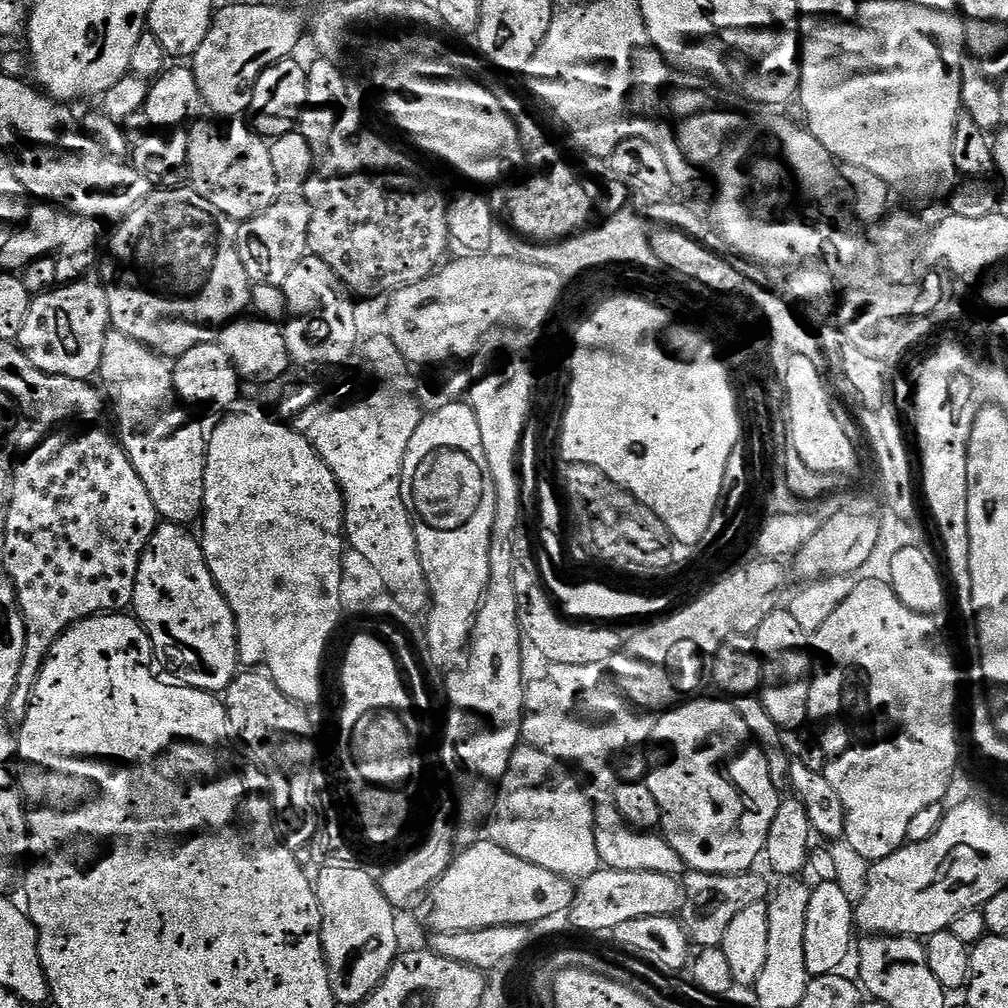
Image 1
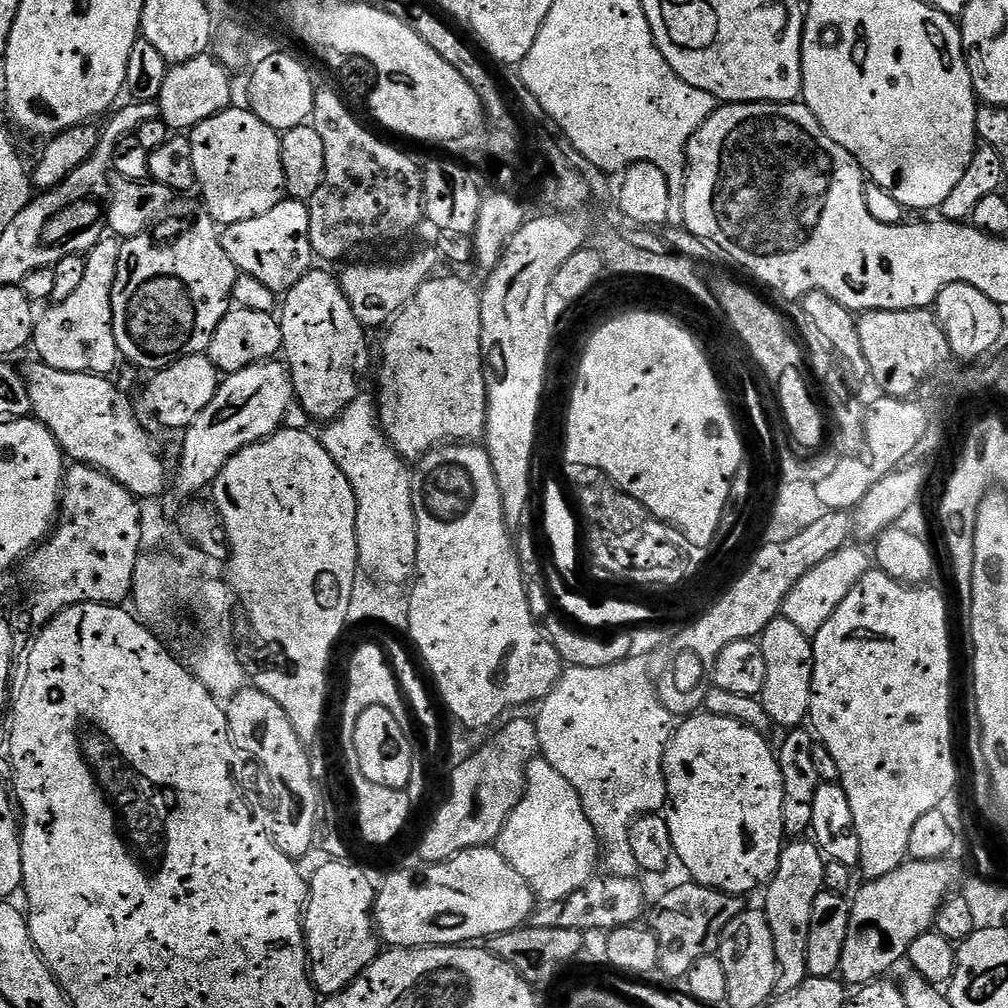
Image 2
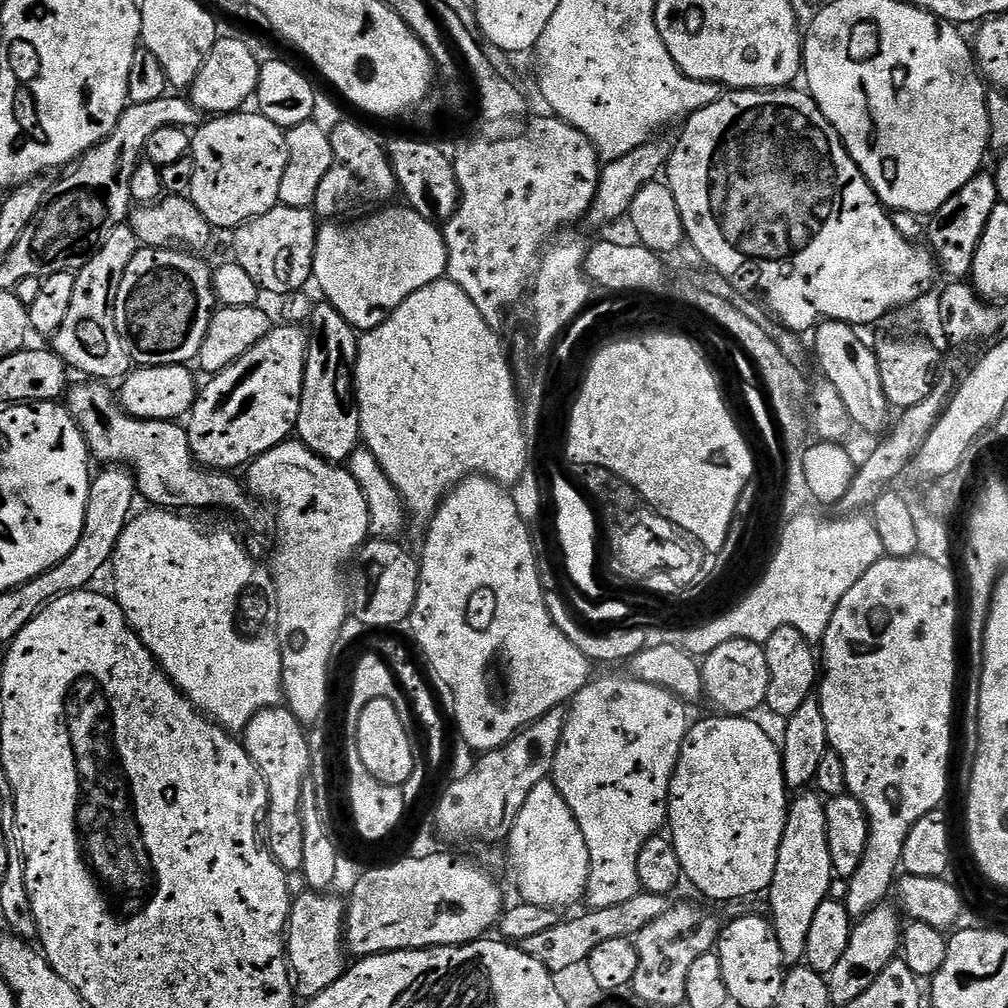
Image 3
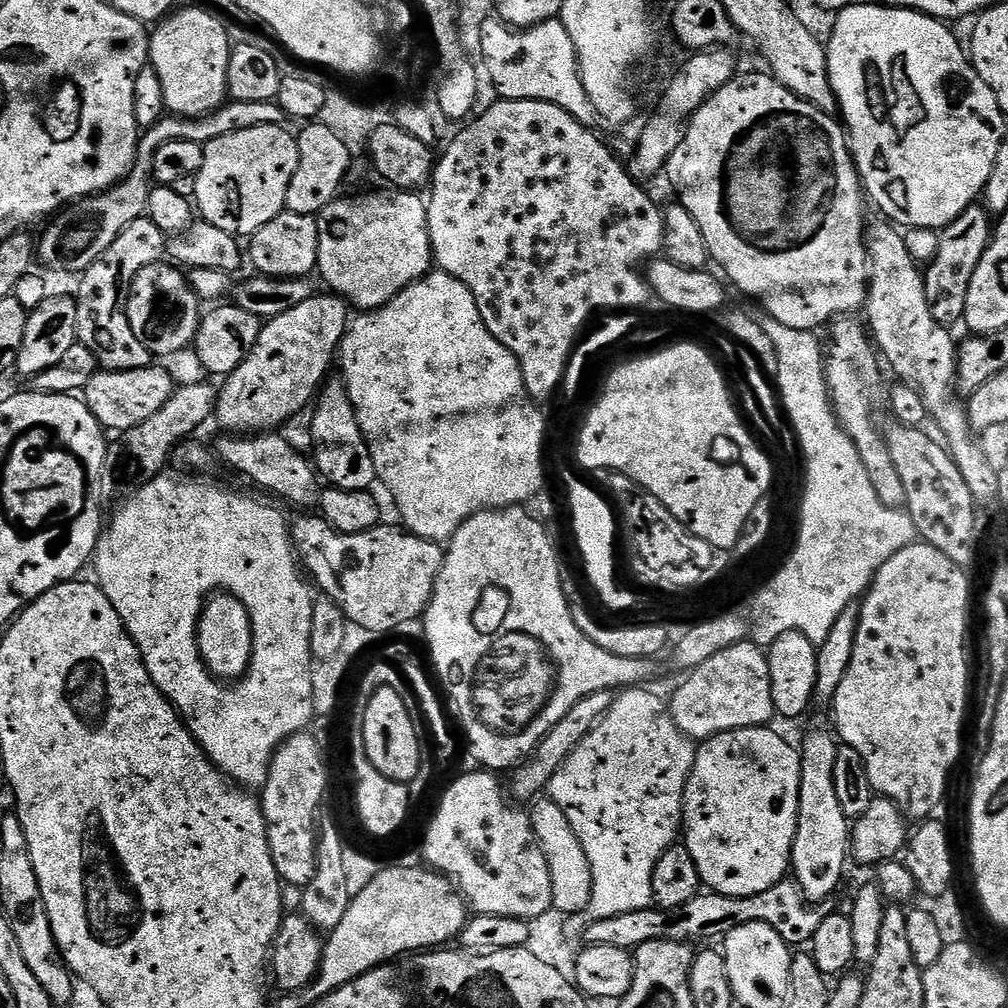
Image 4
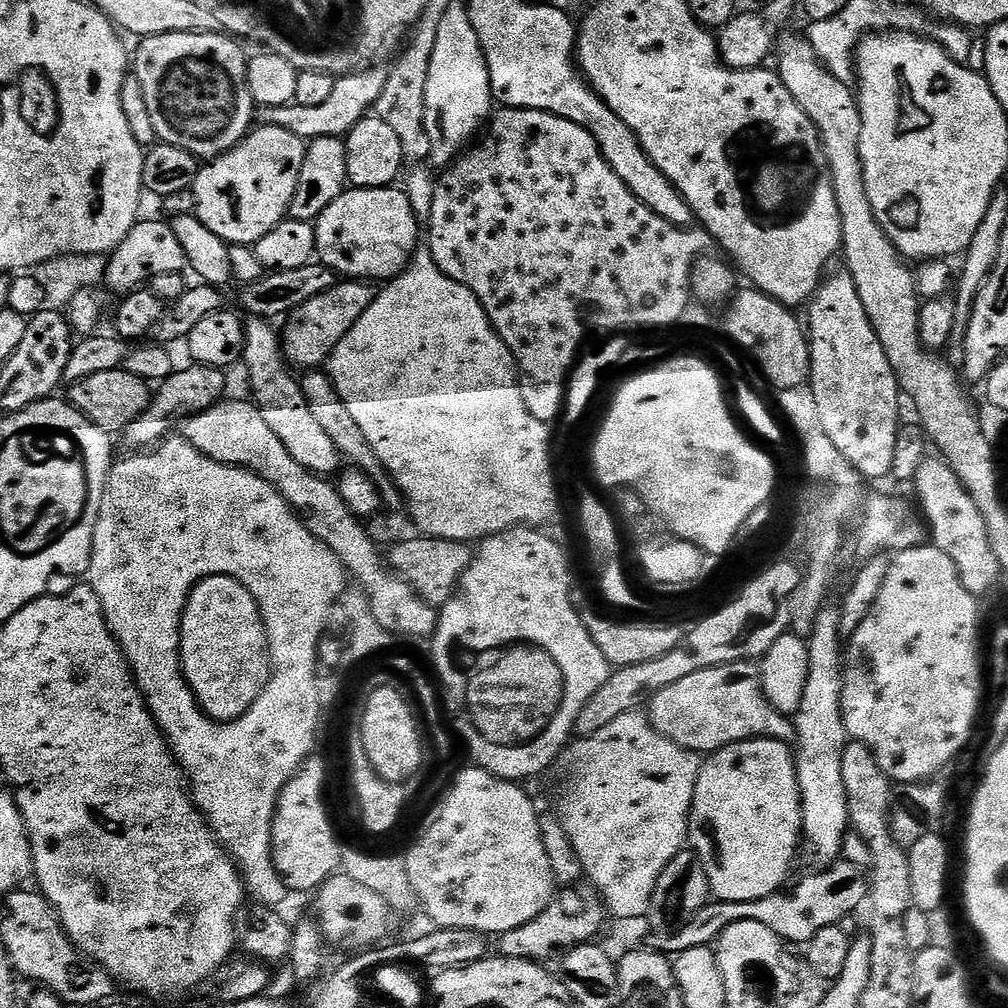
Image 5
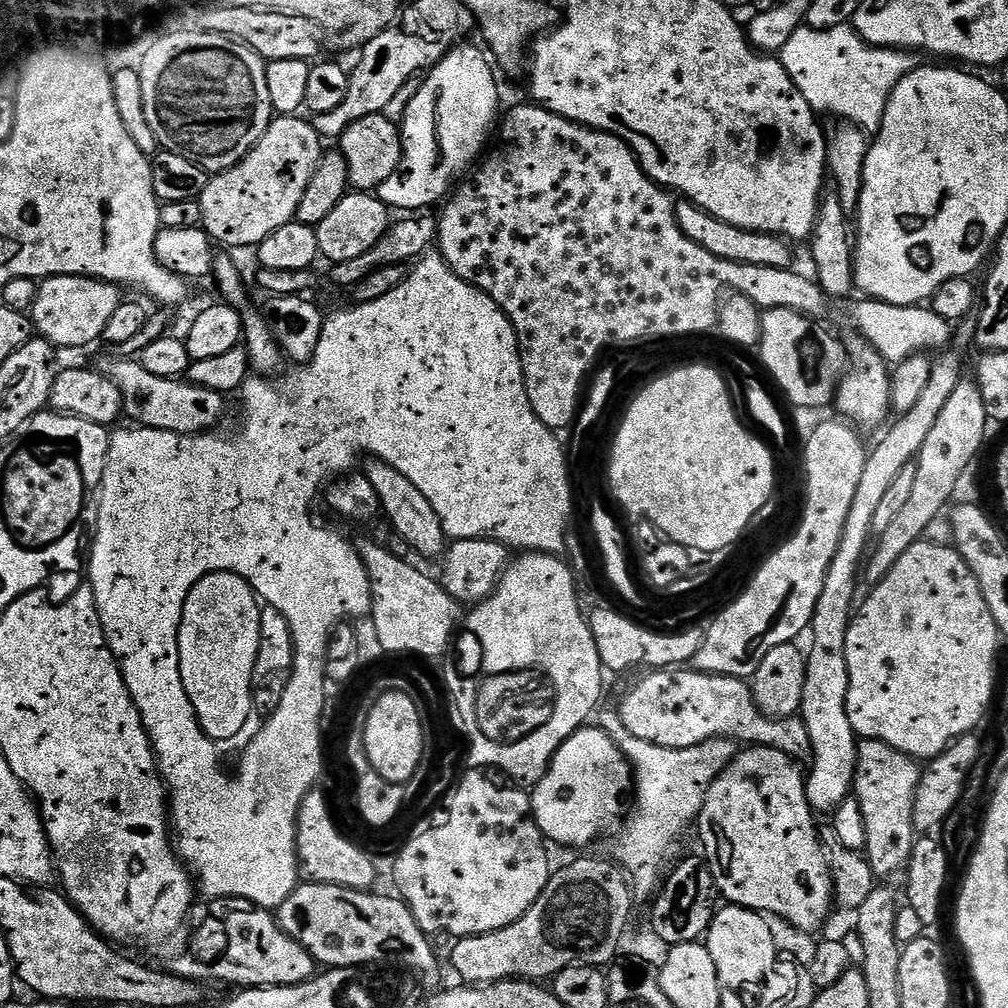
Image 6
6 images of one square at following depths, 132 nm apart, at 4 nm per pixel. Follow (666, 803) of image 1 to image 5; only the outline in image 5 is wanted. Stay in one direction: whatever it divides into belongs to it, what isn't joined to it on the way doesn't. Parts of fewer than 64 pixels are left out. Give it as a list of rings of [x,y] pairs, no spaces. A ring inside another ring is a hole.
[[[743,740],[711,753],[701,763],[698,782],[694,786],[688,838],[691,851],[696,853],[706,870],[711,895],[717,901],[738,902],[742,898],[740,884],[748,891],[745,893],[767,894],[774,888],[771,880],[787,881],[796,847],[802,844],[800,787],[793,749],[782,740]]]

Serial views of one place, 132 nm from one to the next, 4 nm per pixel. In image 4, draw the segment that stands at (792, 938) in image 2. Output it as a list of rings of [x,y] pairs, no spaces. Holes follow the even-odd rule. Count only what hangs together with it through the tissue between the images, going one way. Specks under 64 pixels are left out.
[[[816,728],[804,740],[804,748],[800,752],[800,797],[798,798],[798,822],[792,843],[791,875],[800,889],[801,895],[809,902],[824,902],[828,895],[840,884],[844,876],[844,856],[850,852],[850,821],[842,814],[842,806],[838,806],[838,796],[834,794],[834,758],[838,740],[831,731]]]

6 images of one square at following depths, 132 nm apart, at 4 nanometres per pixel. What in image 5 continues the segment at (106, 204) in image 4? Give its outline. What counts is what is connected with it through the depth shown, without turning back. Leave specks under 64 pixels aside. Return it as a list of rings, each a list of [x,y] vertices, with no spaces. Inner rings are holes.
[[[373,66],[363,72],[352,72],[349,76],[339,77],[330,98],[326,98],[322,106],[302,106],[295,102],[269,108],[260,106],[257,107],[255,119],[261,125],[269,124],[290,130],[290,134],[298,134],[298,138],[305,142],[318,138],[347,137],[348,131],[373,111],[378,94],[382,94],[382,86],[386,86],[388,68],[380,67]]]

